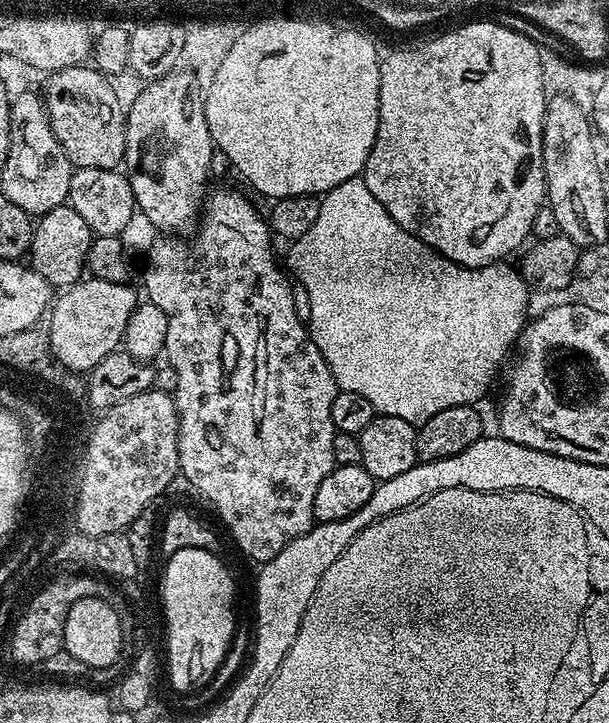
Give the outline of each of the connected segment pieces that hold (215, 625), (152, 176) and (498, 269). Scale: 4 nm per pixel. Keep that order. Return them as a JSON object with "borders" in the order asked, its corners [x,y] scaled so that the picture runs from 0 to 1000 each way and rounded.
{"borders":[[[[332,759],[292,761],[274,770],[269,779],[269,798],[259,804],[259,813],[269,817],[269,830],[276,830],[276,859],[279,859],[279,927],[289,952],[312,952],[322,956],[345,943],[358,921],[374,903],[381,881],[391,873],[388,864],[388,813],[381,809],[381,797],[366,780],[363,770]]],[[[307,97],[286,98],[235,120],[223,140],[207,149],[207,202],[200,227],[228,297],[236,297],[271,328],[302,329],[323,314],[343,259],[342,231],[351,212],[333,136],[322,138],[330,129]]],[[[596,246],[570,249],[555,257],[548,257],[540,266],[524,272],[522,302],[509,311],[509,318],[496,324],[496,329],[478,333],[473,349],[473,365],[470,371],[483,383],[484,390],[502,396],[502,408],[509,412],[509,440],[502,447],[506,462],[511,465],[516,479],[535,495],[535,506],[542,506],[542,517],[552,526],[552,535],[562,542],[594,545],[608,562],[626,575],[652,575],[660,584],[673,584],[680,588],[698,586],[713,573],[726,567],[739,567],[739,562],[759,562],[760,559],[780,560],[782,553],[793,550],[821,509],[828,497],[836,497],[834,485],[842,485],[844,477],[852,472],[867,433],[867,398],[869,389],[854,378],[852,369],[834,367],[834,362],[791,368],[790,371],[767,371],[757,365],[739,362],[726,351],[719,351],[706,340],[700,340],[680,324],[660,318],[640,296],[634,296],[634,285],[608,268],[608,257],[601,257]]]]}

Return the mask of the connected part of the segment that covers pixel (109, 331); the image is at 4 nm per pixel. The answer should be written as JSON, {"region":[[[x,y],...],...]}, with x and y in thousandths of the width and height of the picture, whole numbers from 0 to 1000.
{"region":[[[133,385],[113,393],[90,411],[76,443],[79,472],[89,495],[117,515],[149,516],[167,495],[199,480],[204,458],[227,419],[215,391],[167,390],[156,385]]]}

